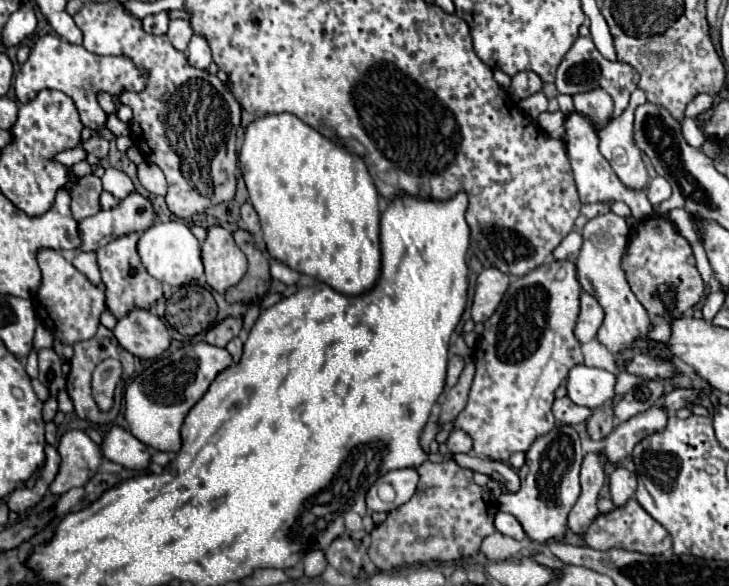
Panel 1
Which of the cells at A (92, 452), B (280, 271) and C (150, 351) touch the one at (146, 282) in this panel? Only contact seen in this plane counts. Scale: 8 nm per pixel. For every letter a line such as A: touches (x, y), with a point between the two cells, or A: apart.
A: apart
B: apart
C: touches (131, 312)

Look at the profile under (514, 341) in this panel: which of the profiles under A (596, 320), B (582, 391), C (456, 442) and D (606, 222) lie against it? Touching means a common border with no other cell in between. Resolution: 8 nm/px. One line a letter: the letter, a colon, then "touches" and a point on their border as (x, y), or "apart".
A: touches (576, 319)
B: touches (570, 369)
C: touches (467, 435)
D: touches (576, 275)

